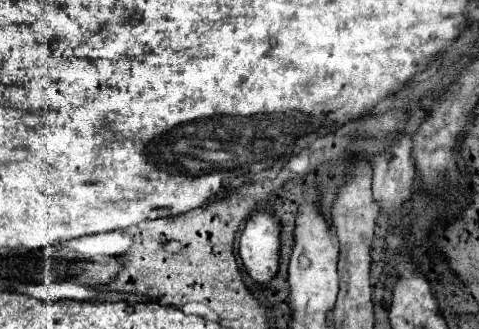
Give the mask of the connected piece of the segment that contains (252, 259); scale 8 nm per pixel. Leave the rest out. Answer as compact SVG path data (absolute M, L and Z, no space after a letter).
M256 211L240 237L240 259L248 275L262 287L268 287L278 273L280 229L280 219L274 213Z

